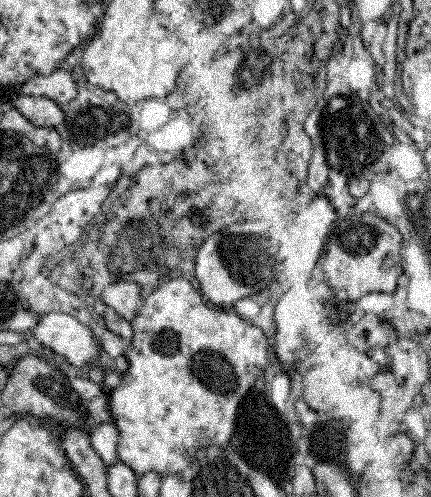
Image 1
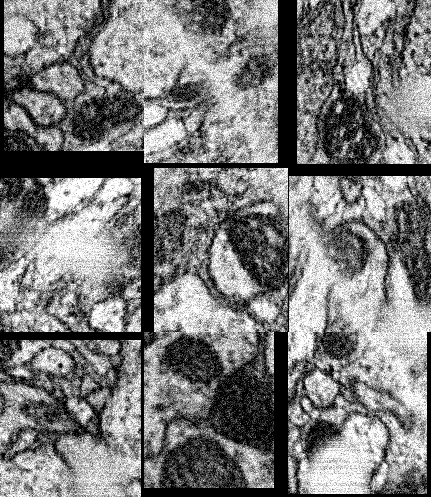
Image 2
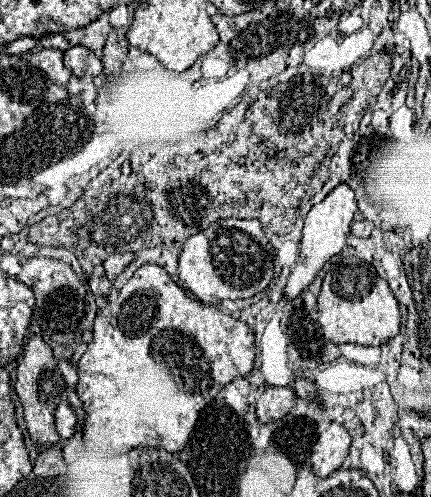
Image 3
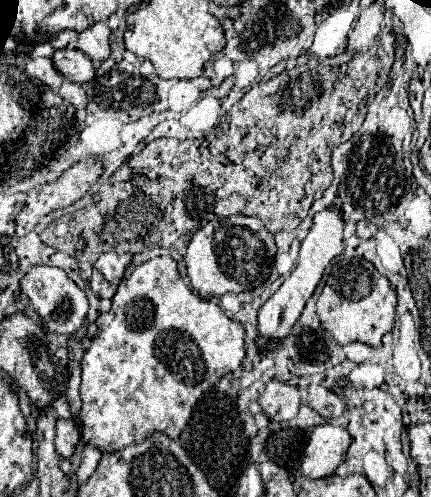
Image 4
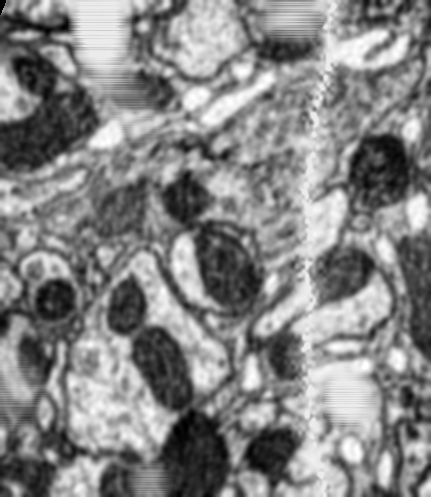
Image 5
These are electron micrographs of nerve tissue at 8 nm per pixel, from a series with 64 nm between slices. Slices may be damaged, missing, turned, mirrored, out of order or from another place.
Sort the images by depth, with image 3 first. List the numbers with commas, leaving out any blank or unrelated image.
3, 5, 4, 1, 2

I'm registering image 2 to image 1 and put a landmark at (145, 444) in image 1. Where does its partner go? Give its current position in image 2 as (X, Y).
(132, 456)

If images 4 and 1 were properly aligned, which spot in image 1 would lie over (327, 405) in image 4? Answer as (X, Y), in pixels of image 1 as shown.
(352, 365)

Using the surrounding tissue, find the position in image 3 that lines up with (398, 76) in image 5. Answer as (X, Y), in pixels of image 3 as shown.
(372, 63)

